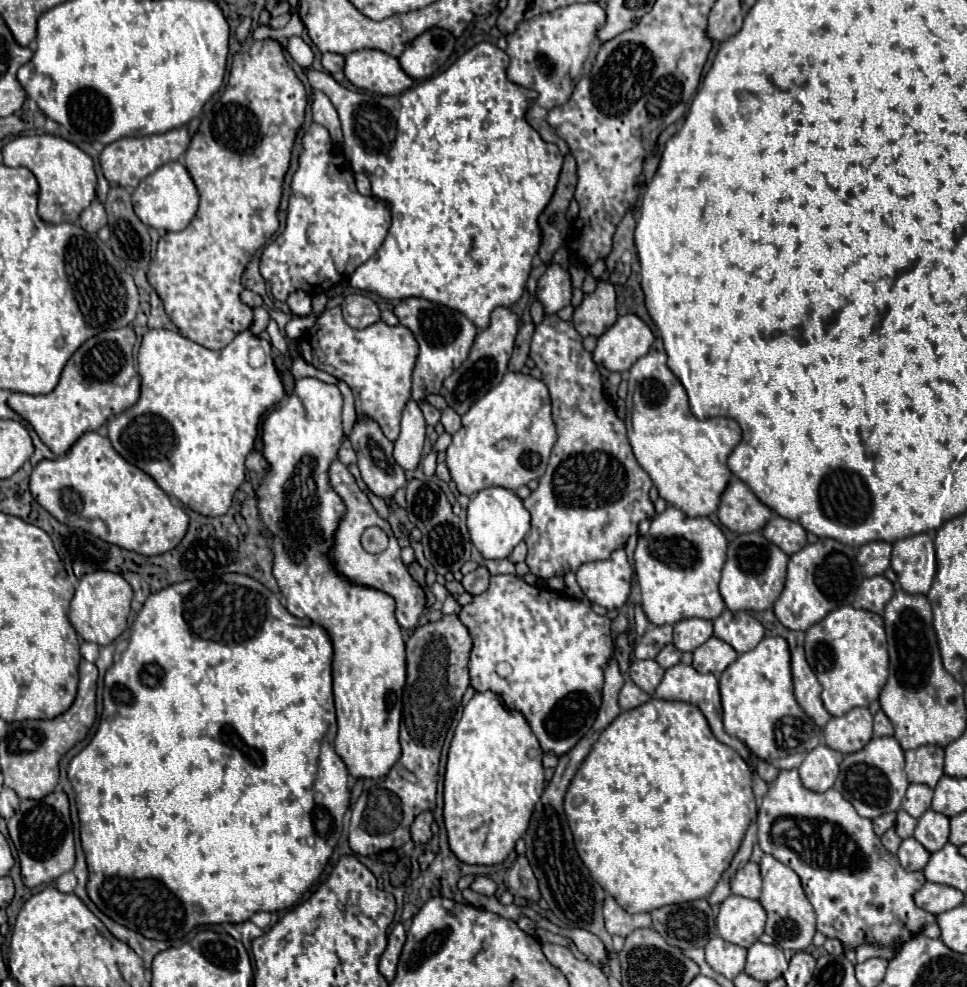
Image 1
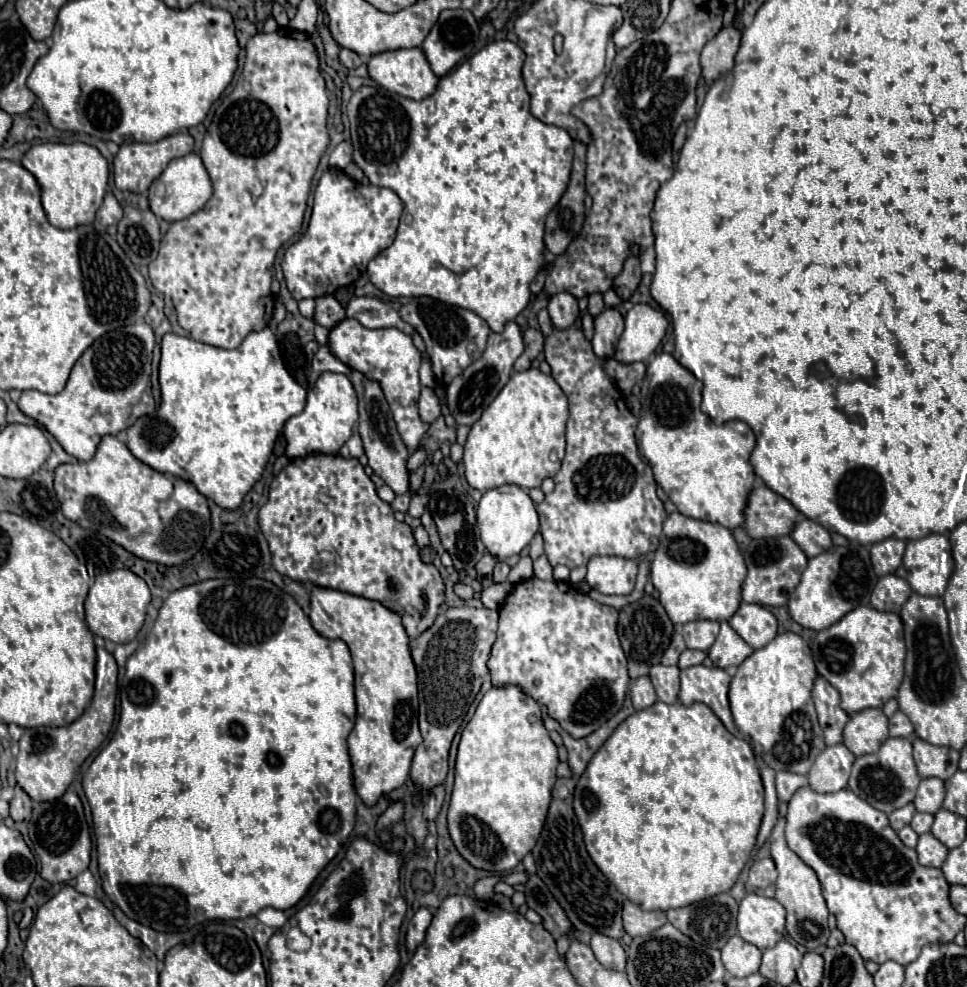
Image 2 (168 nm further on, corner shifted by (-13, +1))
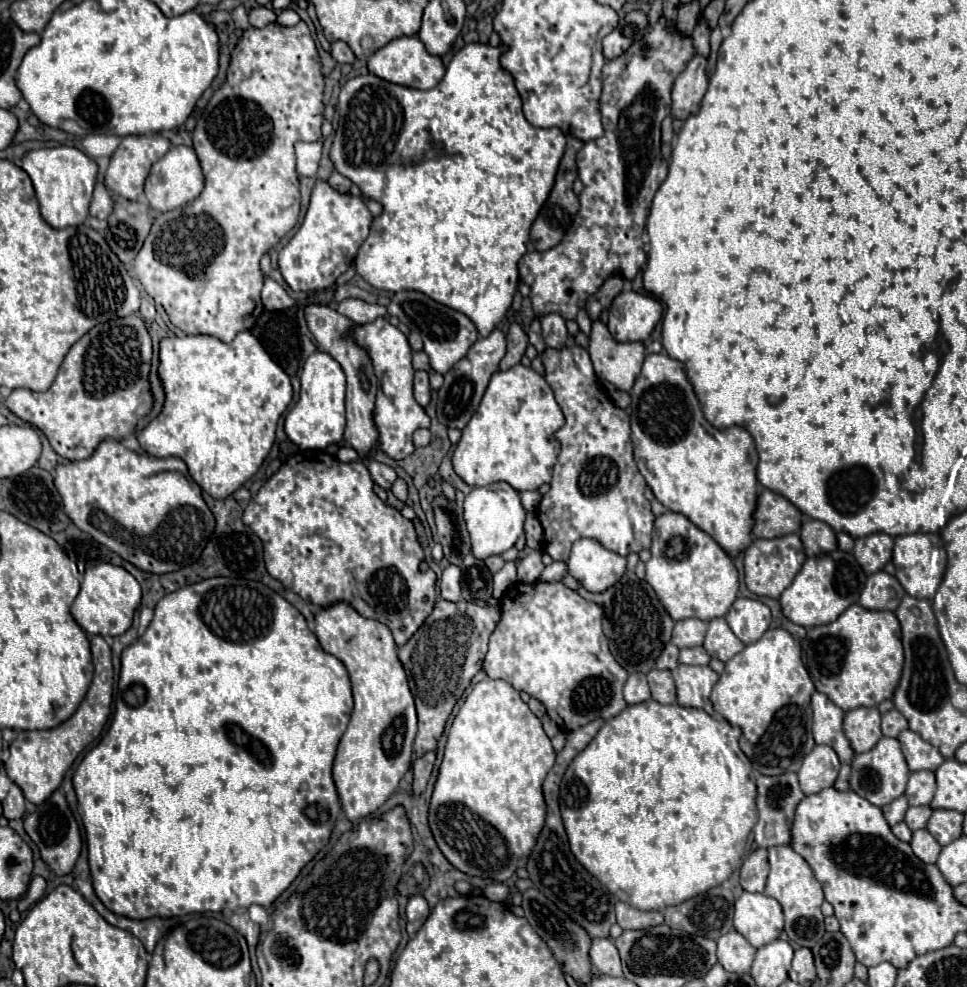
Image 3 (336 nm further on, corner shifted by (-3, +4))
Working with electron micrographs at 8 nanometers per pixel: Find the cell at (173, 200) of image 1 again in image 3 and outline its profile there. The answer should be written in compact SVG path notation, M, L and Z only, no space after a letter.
M171 146L171 150L153 164L145 180L145 196L149 204L159 212L181 208L183 204L195 200L201 194L201 190L203 190L203 172L195 150L189 146Z

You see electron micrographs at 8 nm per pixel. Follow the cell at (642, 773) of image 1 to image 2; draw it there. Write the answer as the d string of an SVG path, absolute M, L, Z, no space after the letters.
M657 701L655 705L629 715L613 731L613 735L601 745L601 749L593 755L593 759L589 761L585 773L581 775L575 787L575 815L581 825L585 847L593 863L603 871L603 875L607 875L607 879L617 887L617 891L623 893L635 905L643 907L643 911L667 911L671 907L685 907L699 899L725 893L735 885L739 873L743 871L755 847L755 839L763 819L763 783L761 783L759 769L755 765L753 749L749 747L749 743L733 737L707 705L693 703L687 707L679 701L671 705Z

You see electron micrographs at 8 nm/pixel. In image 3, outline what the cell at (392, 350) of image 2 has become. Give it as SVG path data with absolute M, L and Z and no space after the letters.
M377 318L369 324L359 326L355 330L355 338L359 346L365 346L369 350L375 366L375 374L379 378L379 390L377 390L375 412L373 412L373 422L379 432L377 448L393 460L403 460L415 452L413 432L417 428L429 428L431 424L425 408L421 408L413 398L413 366L409 360L413 350L407 342L407 336L399 328L389 324L385 318Z

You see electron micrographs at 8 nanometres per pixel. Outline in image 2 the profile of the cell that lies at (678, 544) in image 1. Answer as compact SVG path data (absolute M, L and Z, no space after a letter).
M671 513L663 523L663 535L659 549L655 551L651 563L651 581L659 591L659 601L663 603L669 619L675 625L683 625L695 619L727 621L737 611L741 603L741 583L747 575L743 555L737 547L733 533L709 521L697 521Z

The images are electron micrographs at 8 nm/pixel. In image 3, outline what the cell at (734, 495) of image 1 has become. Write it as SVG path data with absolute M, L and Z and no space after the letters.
M763 490L753 514L753 534L757 538L779 538L799 532L803 514L781 494Z

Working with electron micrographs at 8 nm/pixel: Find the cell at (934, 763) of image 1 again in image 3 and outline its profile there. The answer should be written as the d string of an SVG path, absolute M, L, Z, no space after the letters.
M903 730L897 736L897 740L901 742L901 750L905 754L905 760L907 760L911 772L917 772L917 770L937 770L937 766L945 760L935 746L925 742L913 730Z

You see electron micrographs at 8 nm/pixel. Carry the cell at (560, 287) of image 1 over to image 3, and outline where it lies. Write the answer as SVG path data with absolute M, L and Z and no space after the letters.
M559 314L543 316L541 318L541 328L543 328L543 340L549 348L553 348L553 350L565 348L567 328L565 328L565 320Z

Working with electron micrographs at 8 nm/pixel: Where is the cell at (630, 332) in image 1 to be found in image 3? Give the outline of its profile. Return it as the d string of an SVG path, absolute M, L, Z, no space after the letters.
M623 290L609 308L607 326L617 342L647 340L661 316L663 306L657 298Z

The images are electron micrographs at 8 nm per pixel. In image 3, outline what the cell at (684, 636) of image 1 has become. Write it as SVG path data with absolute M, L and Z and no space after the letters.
M697 618L679 620L679 622L675 622L671 642L677 648L701 646L703 638L705 638L705 632L707 632L707 622L703 622L703 620L697 620Z

